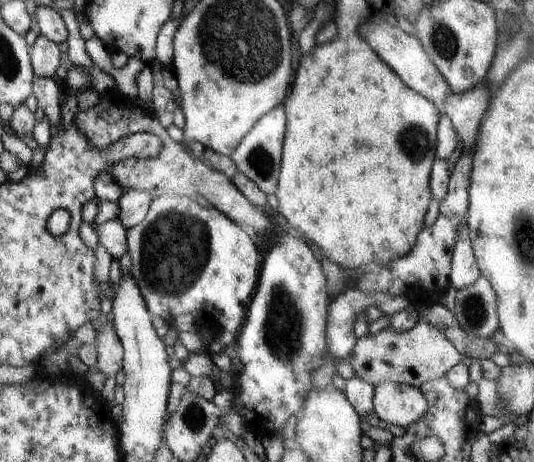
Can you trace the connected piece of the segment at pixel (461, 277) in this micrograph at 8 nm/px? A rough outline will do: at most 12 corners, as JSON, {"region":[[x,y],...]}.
{"region":[[465,225],[458,230],[450,273],[460,290],[475,283],[480,271]]}

